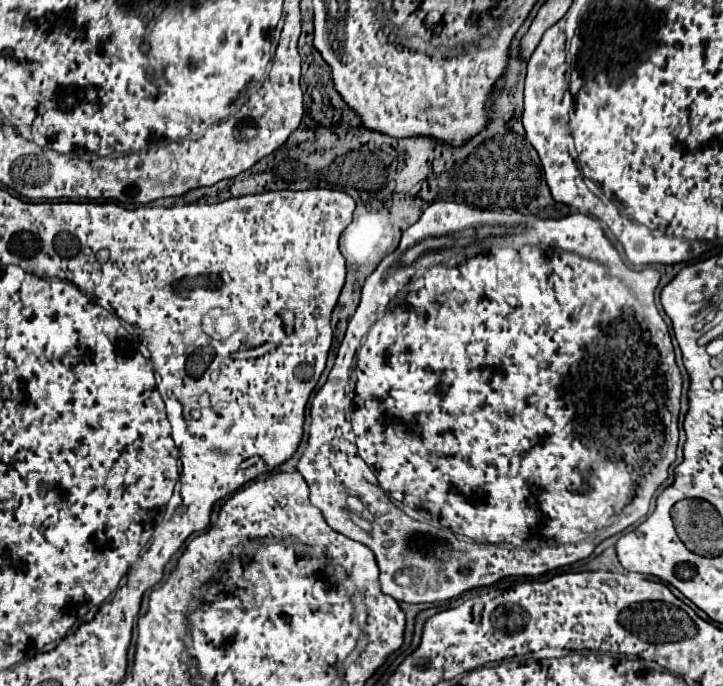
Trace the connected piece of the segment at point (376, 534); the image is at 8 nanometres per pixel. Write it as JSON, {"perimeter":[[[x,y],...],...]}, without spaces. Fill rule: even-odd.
{"perimeter":[[[434,201],[424,209],[420,219],[402,233],[400,245],[390,255],[386,255],[386,259],[382,259],[382,263],[378,263],[374,273],[370,273],[364,281],[360,305],[348,323],[346,335],[340,343],[328,381],[312,399],[308,447],[304,449],[296,465],[296,469],[302,473],[302,477],[308,483],[310,503],[322,511],[326,523],[334,531],[358,543],[364,543],[374,551],[380,567],[380,585],[386,595],[404,603],[436,603],[436,601],[452,599],[474,587],[492,585],[504,577],[537,578],[542,573],[586,559],[600,541],[616,533],[622,533],[624,529],[628,529],[648,513],[652,495],[668,479],[668,469],[676,459],[678,413],[680,413],[680,393],[682,393],[682,375],[674,361],[674,347],[670,341],[670,333],[654,305],[654,291],[658,287],[658,281],[660,281],[660,273],[654,267],[646,267],[642,271],[634,271],[626,267],[616,247],[604,235],[600,223],[584,213],[572,213],[562,219],[540,219],[536,215],[478,211],[462,203]],[[490,227],[500,229],[502,235],[490,235]],[[430,237],[444,237],[448,239],[448,245],[444,249],[420,253],[408,265],[398,263],[408,249],[420,245]],[[426,263],[428,265],[438,263],[438,265],[424,267],[426,271],[420,271],[420,267]],[[380,311],[384,311],[384,315],[376,319]],[[366,481],[382,487],[390,503],[398,507],[396,525],[378,525],[378,521],[374,521],[372,529],[364,531],[360,525],[352,521],[352,513],[346,509],[346,497],[358,495],[358,483],[366,483]],[[422,512],[432,517],[430,521],[438,529],[438,543],[434,545],[434,551],[418,555],[418,547],[414,547],[414,535],[418,535],[418,523],[414,521],[420,521]]]}

